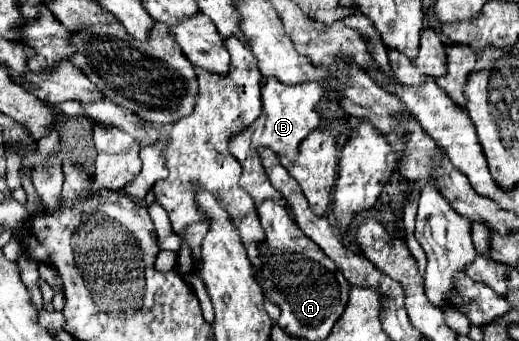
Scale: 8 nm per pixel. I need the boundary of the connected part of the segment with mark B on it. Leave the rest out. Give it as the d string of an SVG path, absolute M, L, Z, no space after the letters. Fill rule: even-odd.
M268 77L266 83L262 83L262 113L260 113L260 117L252 123L252 127L246 127L244 131L240 131L240 135L232 135L232 143L230 143L232 155L242 165L240 185L252 195L252 199L256 203L260 203L264 199L274 199L274 201L282 199L280 193L272 187L268 175L264 175L264 167L258 157L258 147L268 147L278 155L286 155L288 159L294 159L300 141L312 129L316 129L320 125L322 113L320 113L318 105L324 99L324 95L326 95L326 89L316 81L286 85L286 83L280 83L278 79Z

